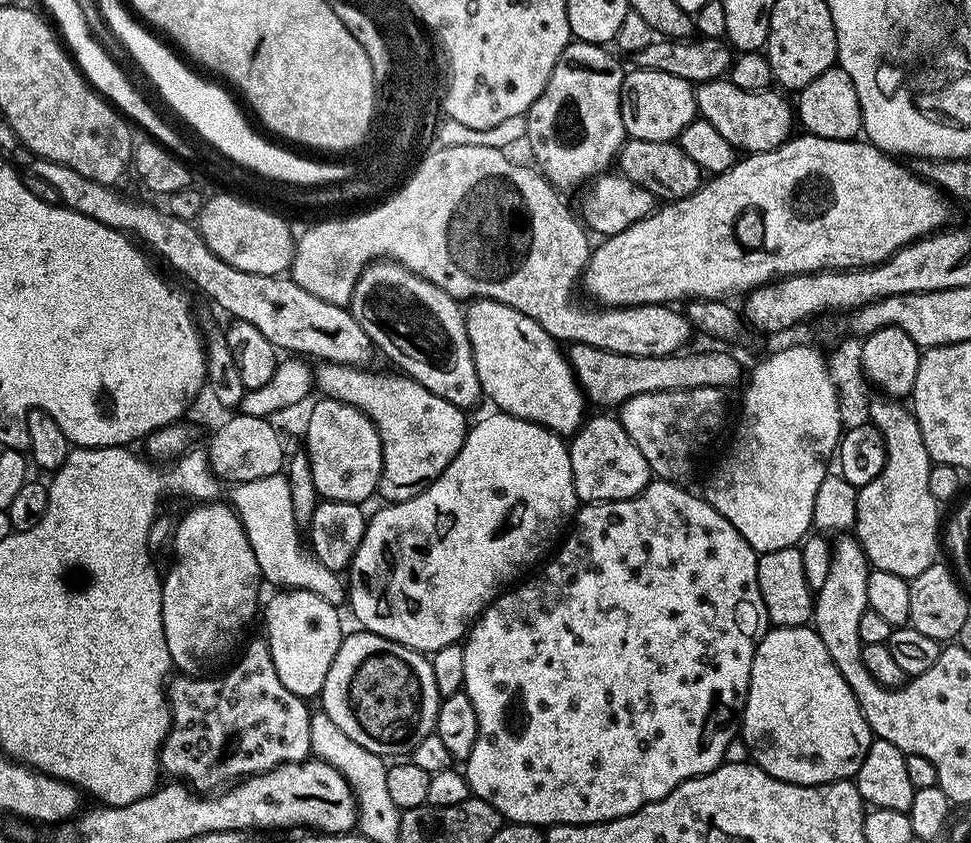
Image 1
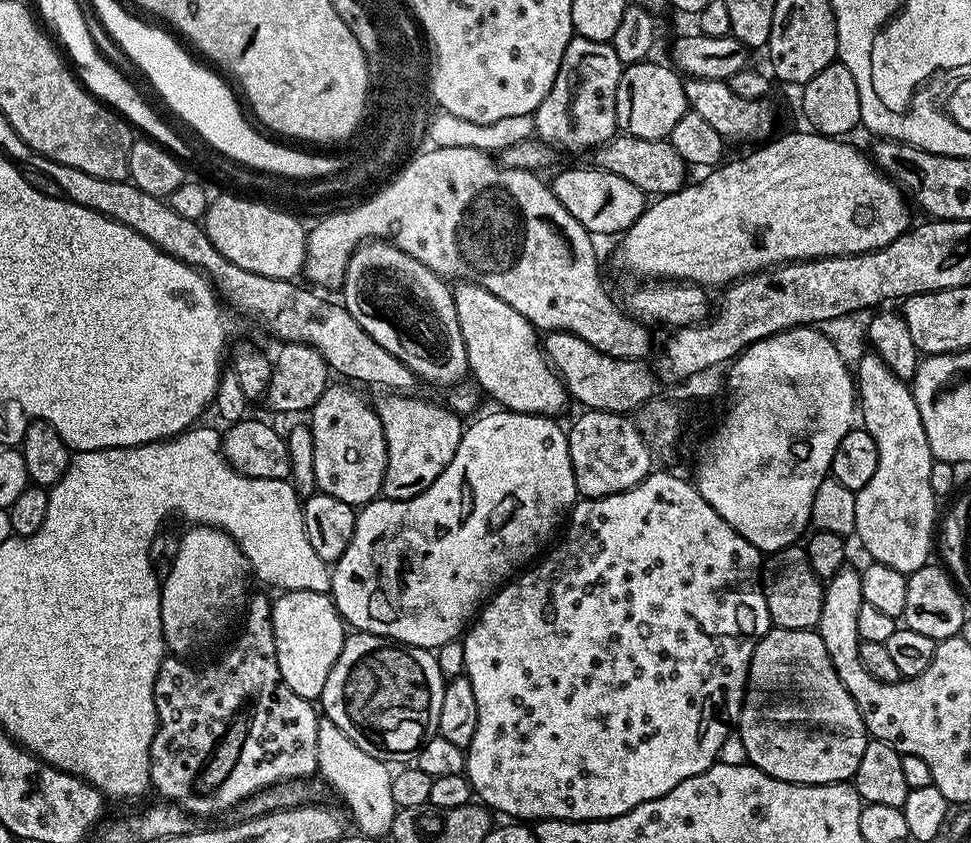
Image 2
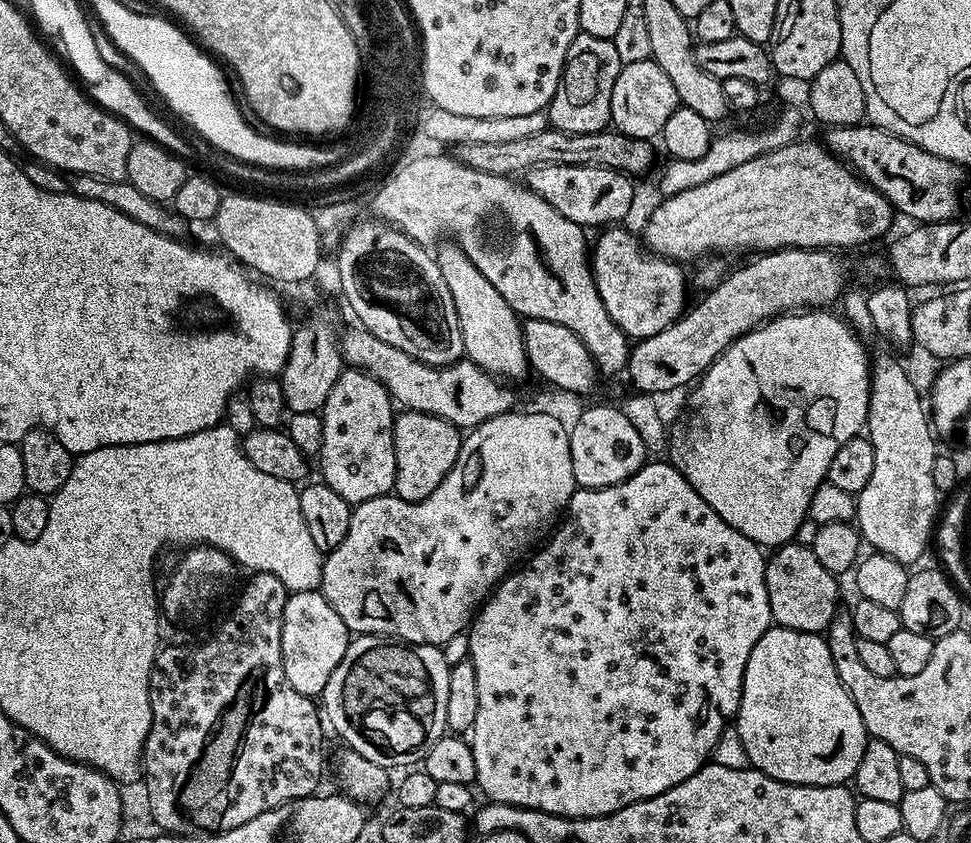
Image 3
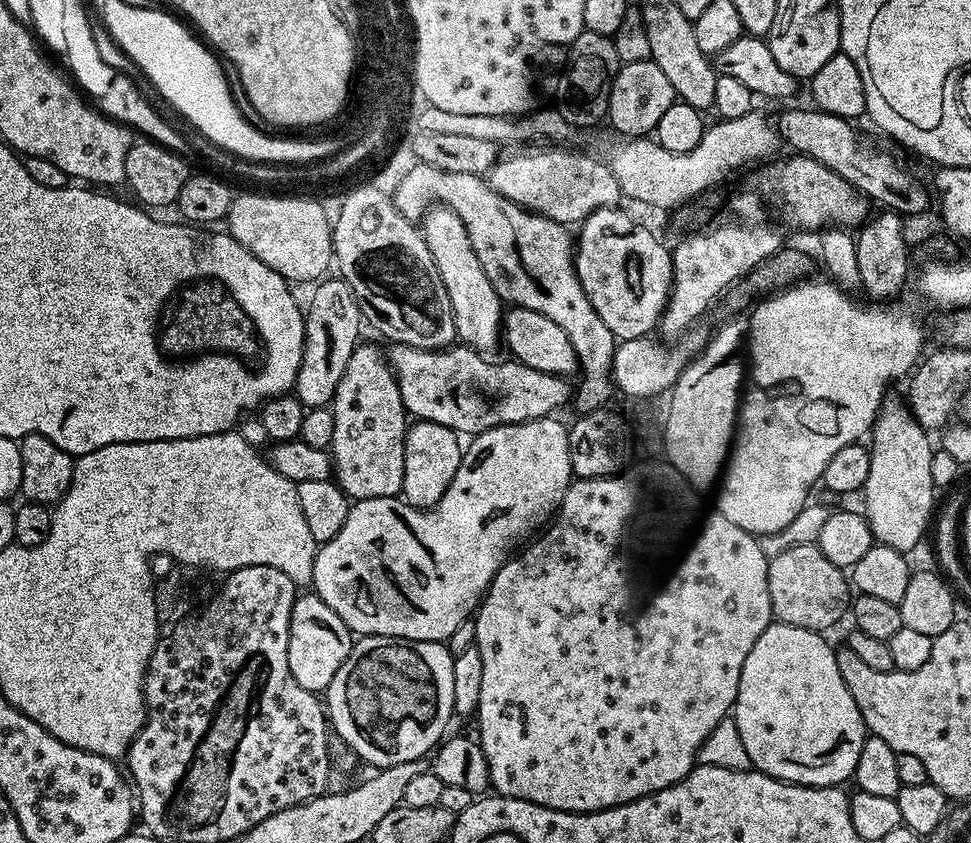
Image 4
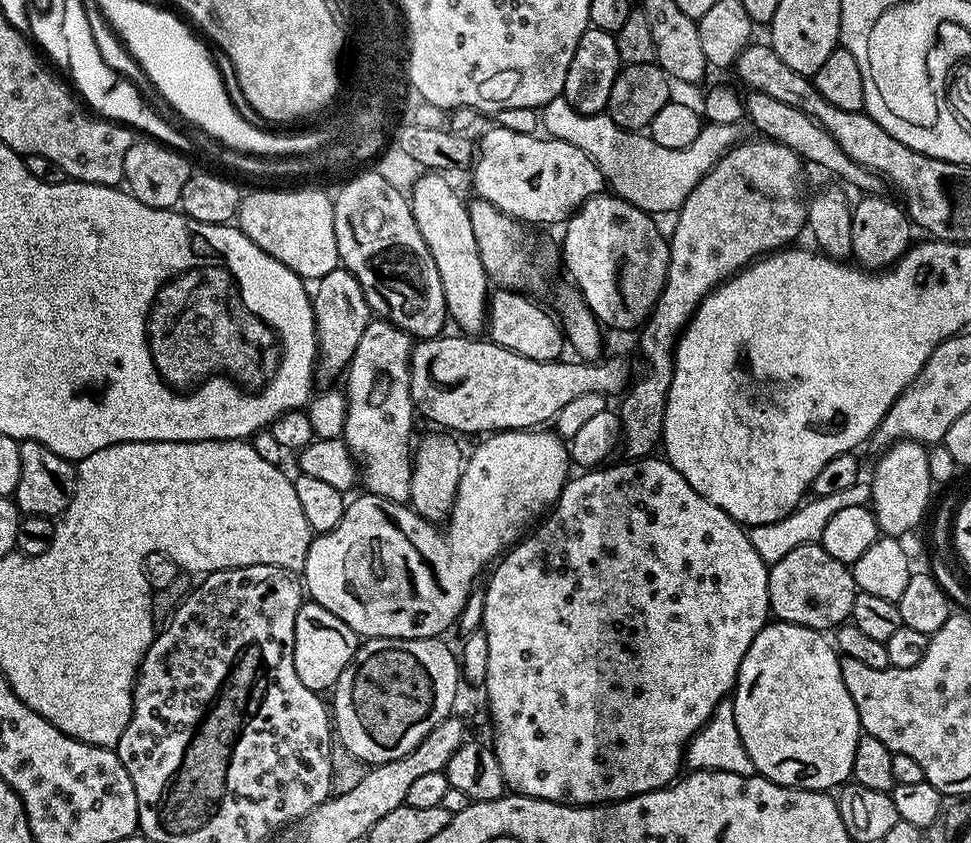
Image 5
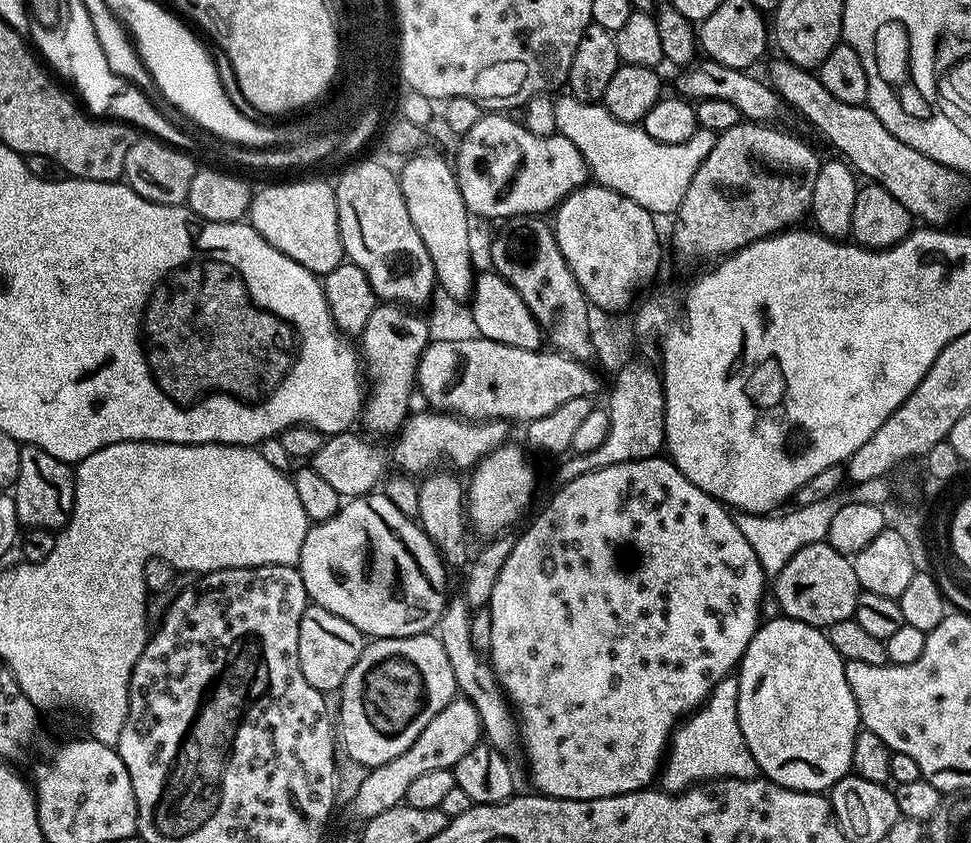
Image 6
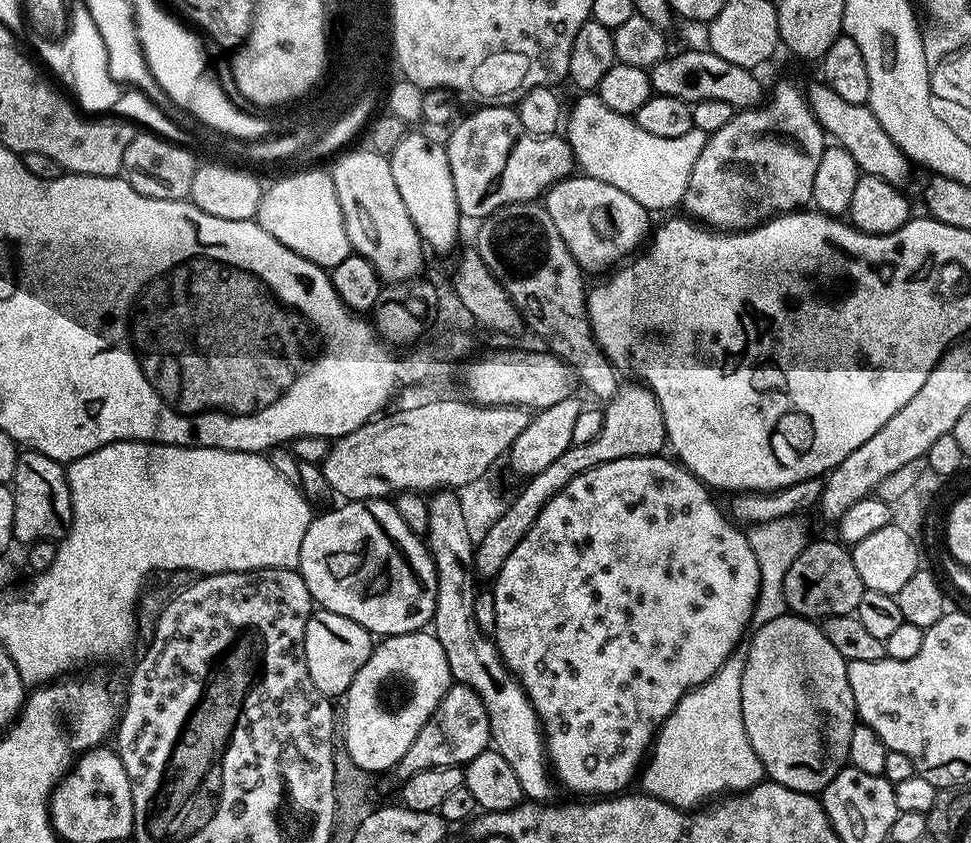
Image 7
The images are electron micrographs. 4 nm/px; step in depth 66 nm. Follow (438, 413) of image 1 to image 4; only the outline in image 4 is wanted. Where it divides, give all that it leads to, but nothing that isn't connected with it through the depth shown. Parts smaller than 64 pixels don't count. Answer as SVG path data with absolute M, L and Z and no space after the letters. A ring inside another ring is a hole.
M416 420L409 427L404 439L404 469L402 470L402 499L413 508L429 509L446 494L462 455L462 440L446 426L438 426L429 420Z

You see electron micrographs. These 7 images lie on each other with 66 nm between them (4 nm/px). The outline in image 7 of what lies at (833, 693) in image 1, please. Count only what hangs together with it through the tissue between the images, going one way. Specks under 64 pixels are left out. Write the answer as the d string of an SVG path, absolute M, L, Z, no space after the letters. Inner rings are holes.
M785 614L755 629L756 637L748 644L746 670L742 674L742 722L762 762L767 779L790 790L819 794L840 769L848 764L850 734L858 723L854 694L848 681L848 661L826 642L819 623L803 616Z

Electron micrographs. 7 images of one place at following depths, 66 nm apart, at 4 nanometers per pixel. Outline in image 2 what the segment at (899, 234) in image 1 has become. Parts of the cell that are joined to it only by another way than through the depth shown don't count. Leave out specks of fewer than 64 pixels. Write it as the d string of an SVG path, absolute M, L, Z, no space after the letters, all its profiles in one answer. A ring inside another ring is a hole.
M805 130L805 132L788 132L785 136L777 135L769 139L757 152L744 156L741 160L729 159L719 166L711 169L697 184L685 183L682 188L674 193L666 193L653 199L645 207L644 213L637 218L628 228L628 231L619 237L620 264L628 272L636 276L649 276L652 282L687 282L697 285L705 290L723 289L729 284L734 284L744 276L753 276L755 272L762 272L766 268L774 268L777 264L790 264L794 260L821 260L827 256L857 256L863 252L873 252L885 248L894 238L908 231L909 201L895 182L889 180L867 155L864 156L852 144L844 144L843 139L830 136L821 136L818 132Z

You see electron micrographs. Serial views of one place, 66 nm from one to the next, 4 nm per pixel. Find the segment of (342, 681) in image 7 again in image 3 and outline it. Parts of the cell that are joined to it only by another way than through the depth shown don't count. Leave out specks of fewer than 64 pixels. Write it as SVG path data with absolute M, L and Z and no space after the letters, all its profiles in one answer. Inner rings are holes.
M323 591L291 593L282 614L282 662L290 686L303 696L319 697L330 682L330 674L342 662L349 639L346 622L338 618Z

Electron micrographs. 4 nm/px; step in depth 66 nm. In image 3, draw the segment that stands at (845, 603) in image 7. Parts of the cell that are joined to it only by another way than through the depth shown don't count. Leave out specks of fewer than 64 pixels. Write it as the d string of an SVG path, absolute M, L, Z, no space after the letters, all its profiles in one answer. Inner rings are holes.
M799 542L781 544L767 557L766 594L770 602L770 614L781 628L799 632L827 633L828 627L838 615L840 583L818 558L814 558L811 547Z

